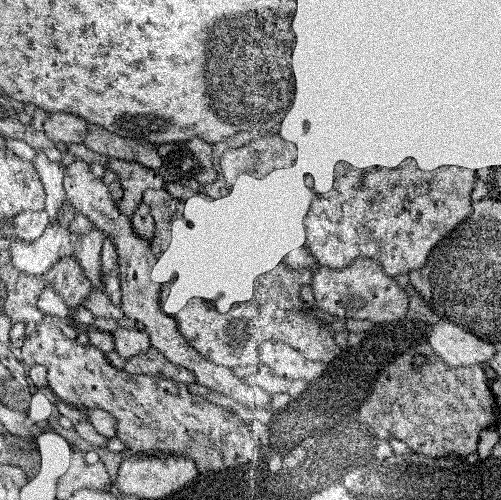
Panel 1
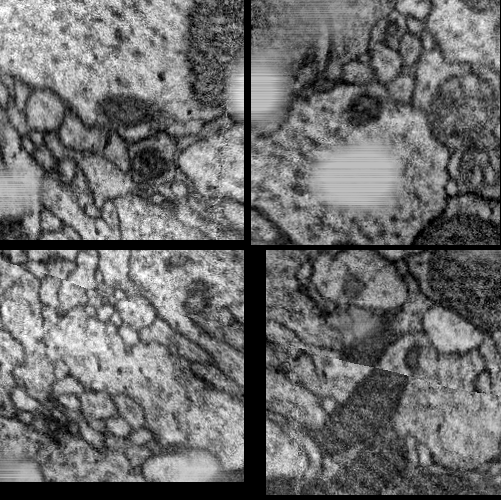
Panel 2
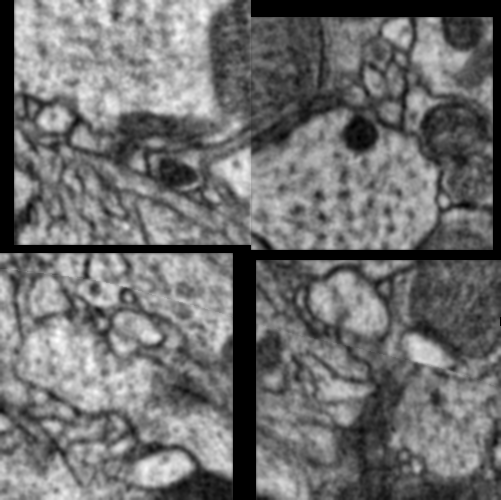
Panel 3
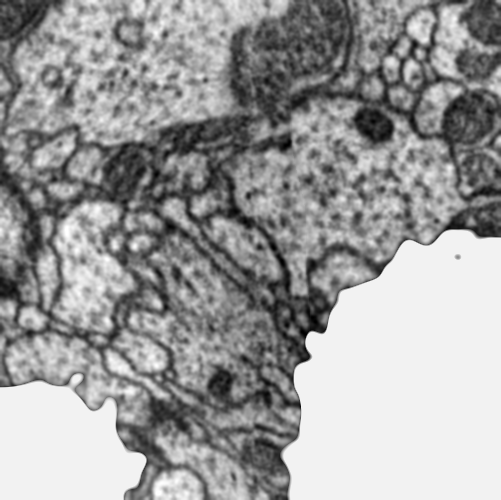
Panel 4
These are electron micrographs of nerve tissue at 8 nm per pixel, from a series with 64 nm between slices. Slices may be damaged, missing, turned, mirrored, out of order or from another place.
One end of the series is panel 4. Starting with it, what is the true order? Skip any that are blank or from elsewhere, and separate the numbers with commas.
4, 3, 2, 1

